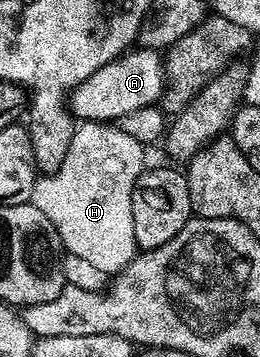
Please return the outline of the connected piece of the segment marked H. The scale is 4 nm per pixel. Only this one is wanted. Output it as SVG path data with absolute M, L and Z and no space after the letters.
M90 120L81 123L70 142L70 150L66 153L61 168L54 173L41 175L32 187L31 204L38 206L50 222L54 222L54 230L58 230L58 238L64 244L64 251L70 255L78 255L89 261L96 269L109 274L118 274L138 255L134 238L134 218L132 217L132 195L141 172L145 171L145 145L138 143L130 134L126 134L115 123Z

